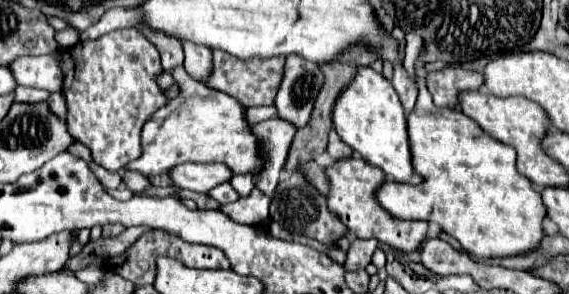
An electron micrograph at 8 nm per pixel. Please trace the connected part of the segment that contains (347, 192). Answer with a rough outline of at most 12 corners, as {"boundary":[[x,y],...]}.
{"boundary":[[363,158],[329,166],[329,208],[357,238],[407,254],[427,222],[399,220],[377,202],[387,180]]}

